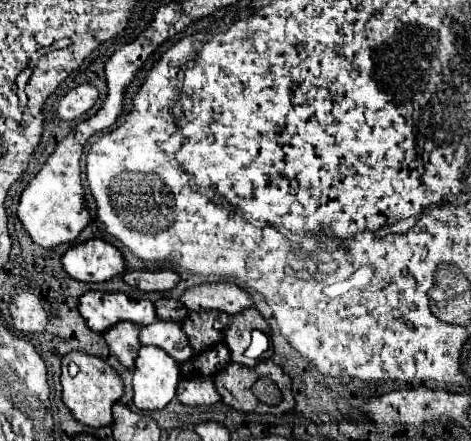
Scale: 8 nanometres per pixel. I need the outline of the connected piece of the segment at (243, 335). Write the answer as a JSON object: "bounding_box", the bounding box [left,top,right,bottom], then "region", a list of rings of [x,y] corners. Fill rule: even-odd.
{"bounding_box":[225,306,269,368],"region":[[[251,306],[251,308],[245,308],[243,312],[239,312],[231,318],[231,328],[227,328],[227,336],[225,336],[231,360],[237,364],[243,364],[243,366],[251,366],[251,368],[257,364],[257,360],[245,358],[243,350],[249,346],[249,338],[251,338],[253,328],[269,332],[265,318],[259,314],[257,308]]]}

